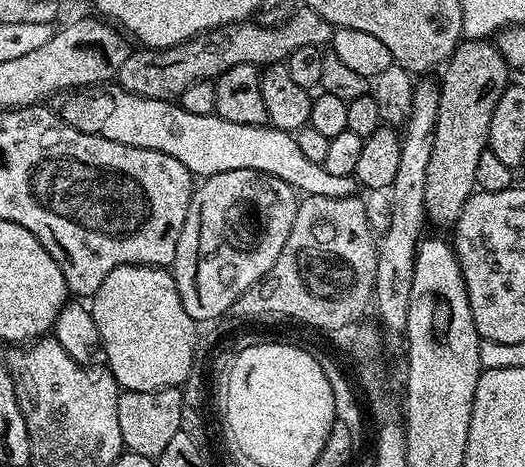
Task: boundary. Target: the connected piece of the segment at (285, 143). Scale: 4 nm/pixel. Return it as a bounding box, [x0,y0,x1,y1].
[56,87,360,197]

